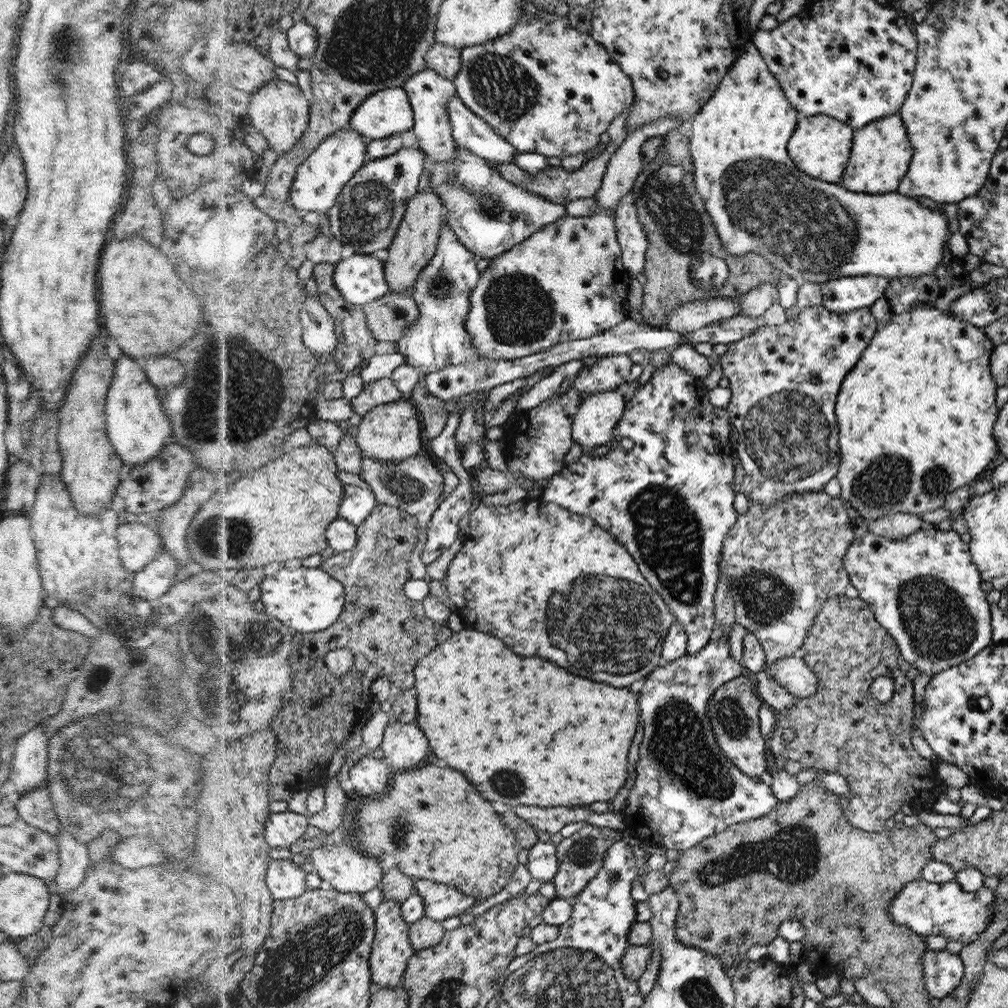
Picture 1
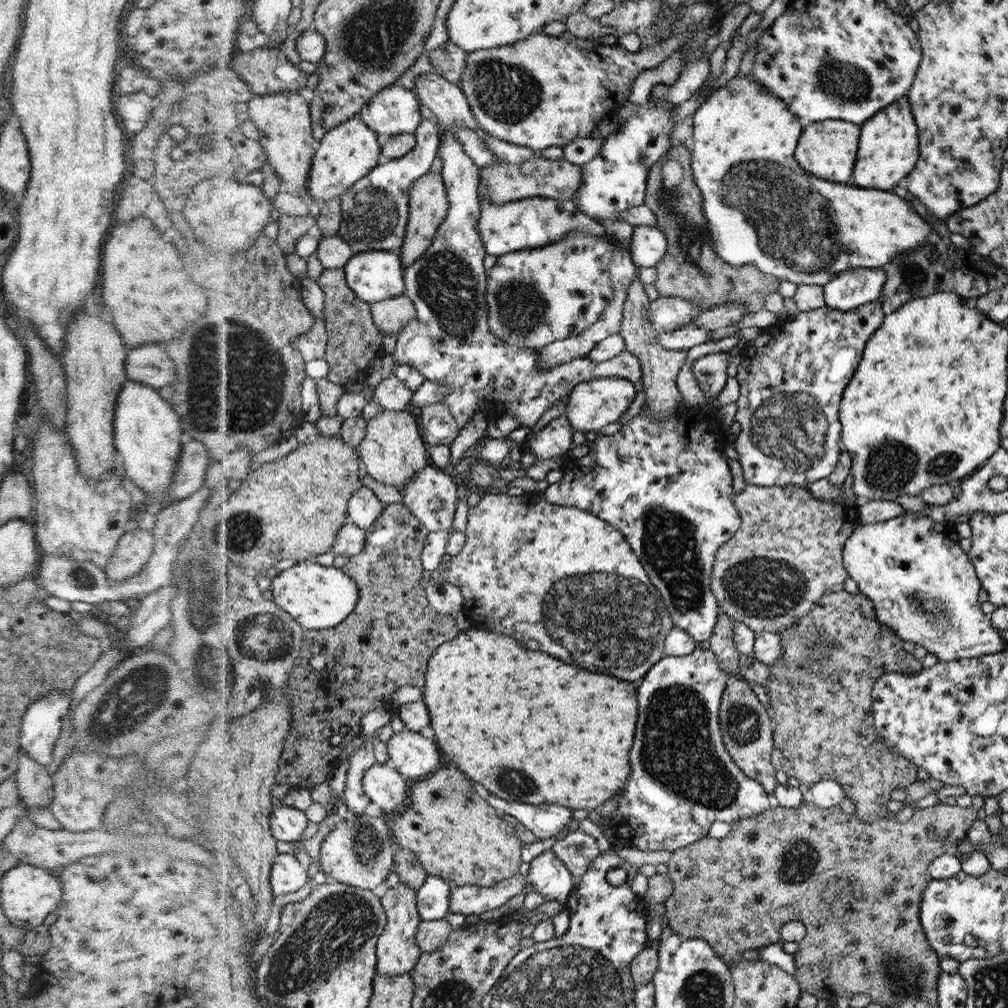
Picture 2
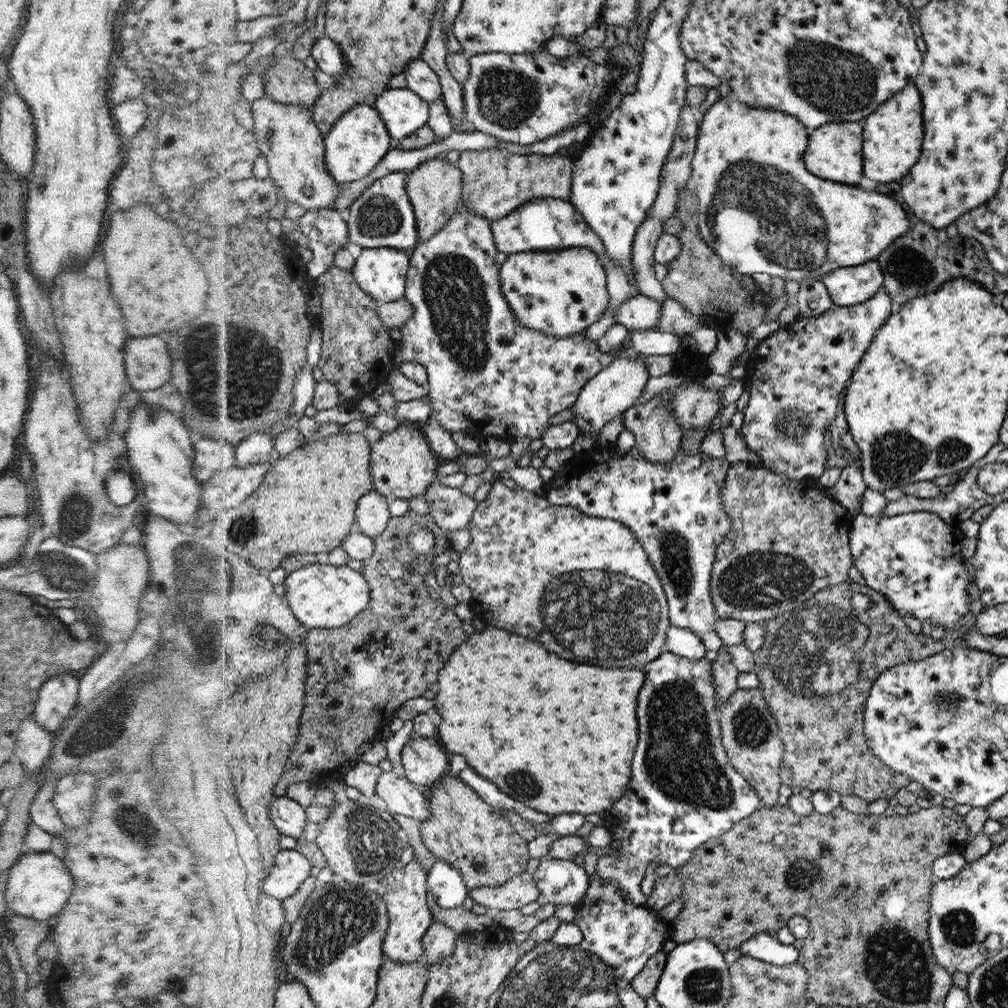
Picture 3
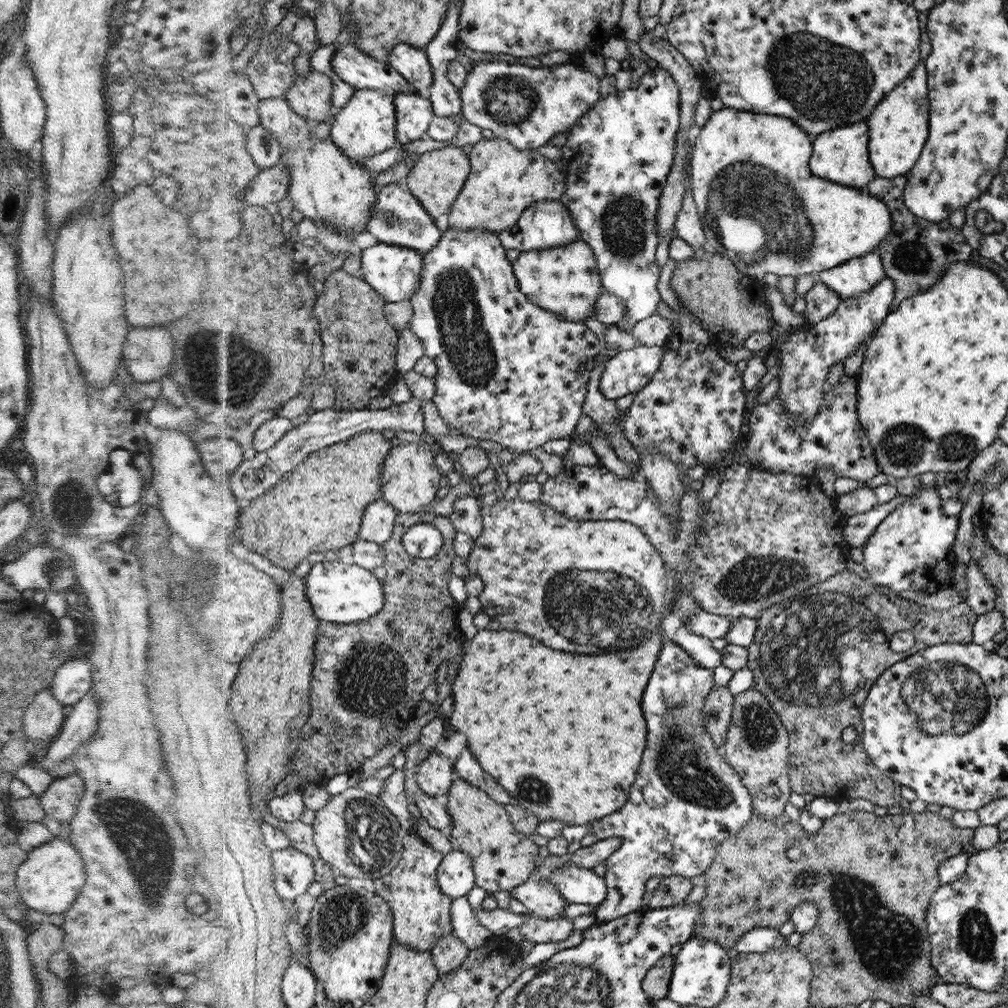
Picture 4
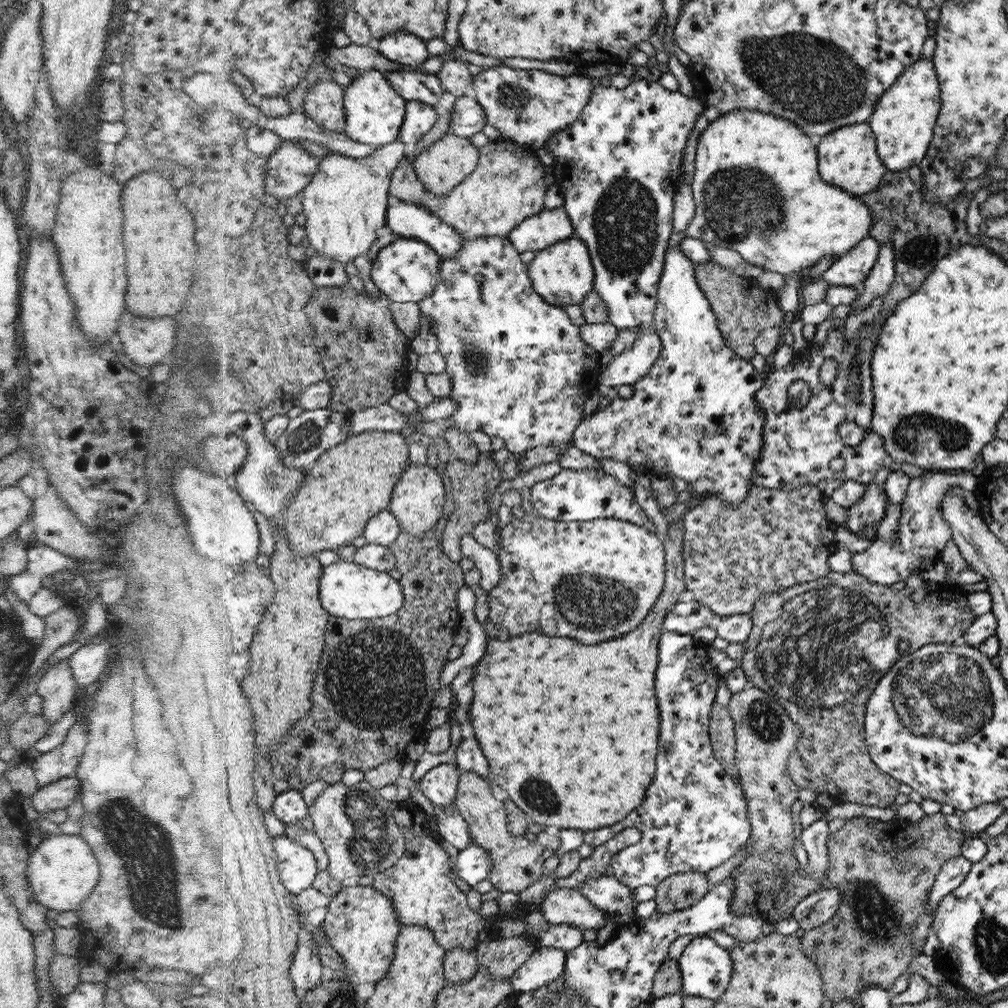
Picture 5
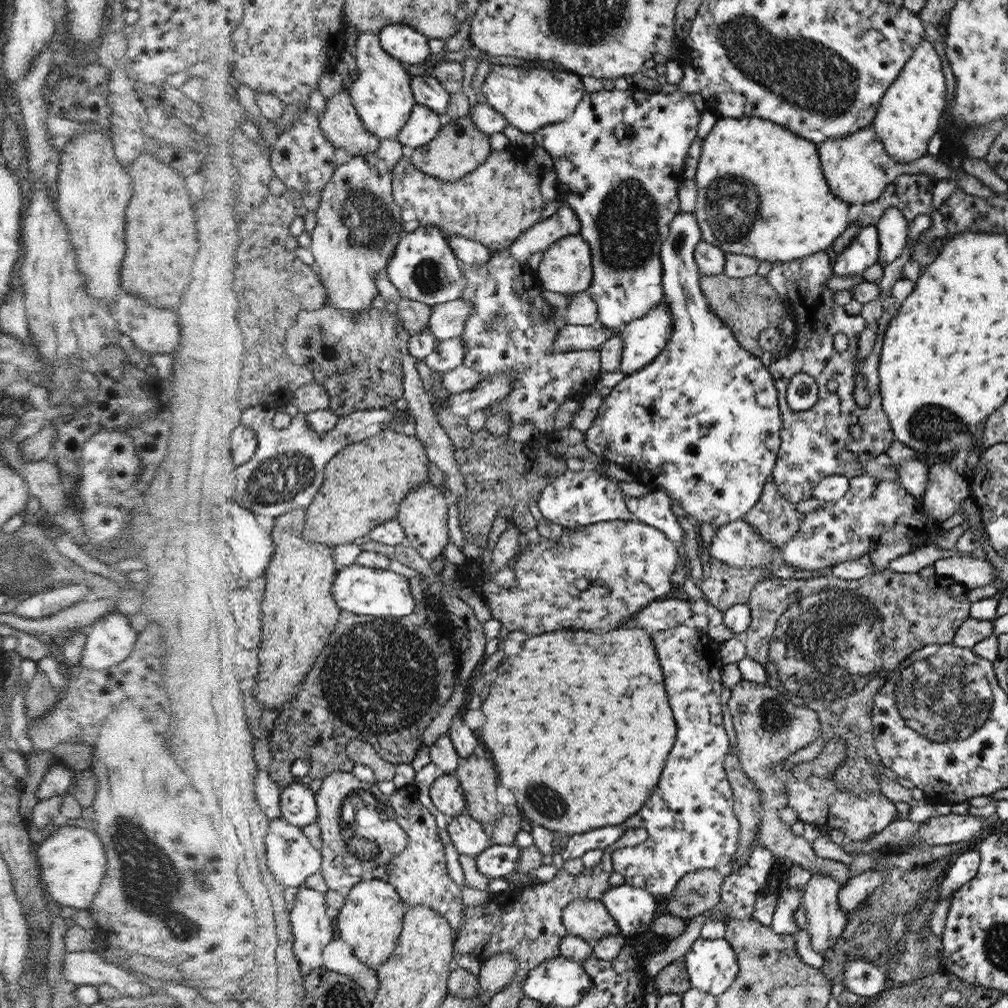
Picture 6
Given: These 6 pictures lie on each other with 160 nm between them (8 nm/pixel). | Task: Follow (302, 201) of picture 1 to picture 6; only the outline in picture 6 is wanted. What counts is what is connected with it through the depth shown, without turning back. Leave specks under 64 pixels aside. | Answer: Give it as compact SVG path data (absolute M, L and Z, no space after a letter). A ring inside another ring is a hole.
M360 33L356 58L360 75L350 89L364 124L382 141L399 138L419 103L412 86L412 74L406 70L402 60L390 54L385 46L382 46L381 36L376 33Z

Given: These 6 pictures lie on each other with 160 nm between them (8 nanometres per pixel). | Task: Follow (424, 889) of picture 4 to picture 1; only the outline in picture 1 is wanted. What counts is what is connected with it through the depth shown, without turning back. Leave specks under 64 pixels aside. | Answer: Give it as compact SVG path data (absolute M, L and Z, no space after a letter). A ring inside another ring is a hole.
M384 900L377 908L377 940L373 946L372 974L376 987L398 988L405 982L410 960L418 950L411 941L411 926L403 915L403 902Z

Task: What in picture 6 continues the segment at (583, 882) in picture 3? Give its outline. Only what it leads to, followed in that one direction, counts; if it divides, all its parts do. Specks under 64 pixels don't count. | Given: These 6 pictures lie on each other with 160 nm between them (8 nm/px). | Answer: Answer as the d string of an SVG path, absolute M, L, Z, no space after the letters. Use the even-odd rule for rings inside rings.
M626 882L611 886L600 899L625 938L648 932L652 919L661 911L656 896Z

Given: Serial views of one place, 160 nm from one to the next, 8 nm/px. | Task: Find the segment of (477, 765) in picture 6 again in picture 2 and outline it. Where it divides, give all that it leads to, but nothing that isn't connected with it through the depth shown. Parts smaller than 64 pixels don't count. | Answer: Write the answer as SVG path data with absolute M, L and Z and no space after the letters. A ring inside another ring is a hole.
M444 766L428 778L412 782L407 804L404 812L387 816L393 836L401 847L416 852L424 868L432 875L443 876L458 886L491 887L519 874L524 843L511 822L500 818L496 810L476 793L470 778L461 774L460 768L457 770Z

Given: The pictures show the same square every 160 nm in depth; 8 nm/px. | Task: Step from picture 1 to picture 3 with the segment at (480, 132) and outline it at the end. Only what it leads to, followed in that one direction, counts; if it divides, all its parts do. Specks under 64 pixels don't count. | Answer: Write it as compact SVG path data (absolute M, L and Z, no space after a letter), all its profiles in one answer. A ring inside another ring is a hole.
M421 58L413 60L404 74L408 80L410 90L417 91L428 102L432 103L444 98L442 80L428 62Z

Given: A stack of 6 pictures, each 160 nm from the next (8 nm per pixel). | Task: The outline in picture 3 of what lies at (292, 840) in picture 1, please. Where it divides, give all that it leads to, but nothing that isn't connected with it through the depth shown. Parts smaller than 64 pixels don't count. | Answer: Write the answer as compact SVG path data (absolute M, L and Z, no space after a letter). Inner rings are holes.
M279 796L273 802L271 818L281 830L281 834L298 839L303 836L310 822L307 808L304 808L300 802L285 796Z

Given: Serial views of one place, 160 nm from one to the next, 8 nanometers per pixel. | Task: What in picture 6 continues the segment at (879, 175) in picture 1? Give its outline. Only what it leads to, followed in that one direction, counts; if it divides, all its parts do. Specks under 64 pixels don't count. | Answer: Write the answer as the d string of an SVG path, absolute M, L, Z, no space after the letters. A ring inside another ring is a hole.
M929 40L915 48L913 56L902 71L902 78L890 85L890 94L882 97L882 110L874 118L873 129L881 137L885 150L896 161L908 164L926 154L930 138L936 134L940 116L946 106L946 78L942 74L942 60Z

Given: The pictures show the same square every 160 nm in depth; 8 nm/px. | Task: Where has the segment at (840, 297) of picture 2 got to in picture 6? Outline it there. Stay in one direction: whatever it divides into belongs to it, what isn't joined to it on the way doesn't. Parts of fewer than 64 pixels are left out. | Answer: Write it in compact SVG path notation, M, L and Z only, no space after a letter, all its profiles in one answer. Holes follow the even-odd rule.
M876 226L861 228L844 251L833 258L833 272L838 276L856 276L878 263L880 256Z

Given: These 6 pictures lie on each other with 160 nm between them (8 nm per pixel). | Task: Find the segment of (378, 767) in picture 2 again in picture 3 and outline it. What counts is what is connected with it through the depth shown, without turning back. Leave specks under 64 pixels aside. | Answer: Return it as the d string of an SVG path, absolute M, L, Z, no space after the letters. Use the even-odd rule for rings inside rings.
M385 772L378 781L377 794L396 816L403 815L422 822L432 818L429 790L412 782L403 773Z

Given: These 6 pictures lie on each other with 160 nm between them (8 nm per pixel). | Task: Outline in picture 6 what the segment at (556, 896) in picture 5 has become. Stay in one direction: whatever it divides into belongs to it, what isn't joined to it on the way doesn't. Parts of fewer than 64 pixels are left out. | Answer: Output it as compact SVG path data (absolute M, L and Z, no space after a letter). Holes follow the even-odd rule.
M574 899L561 916L568 932L590 943L601 938L621 934L618 923L601 903L601 899Z

